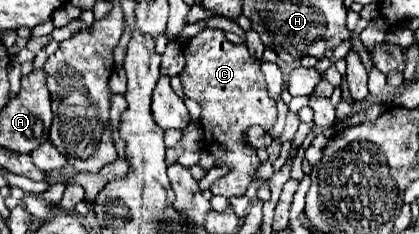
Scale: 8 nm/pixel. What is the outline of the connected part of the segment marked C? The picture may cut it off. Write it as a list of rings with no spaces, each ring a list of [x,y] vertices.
[[[205,28],[195,38],[187,40],[183,48],[185,68],[179,74],[187,98],[201,104],[201,126],[205,132],[205,146],[217,160],[217,166],[229,164],[231,172],[215,180],[209,190],[225,198],[243,196],[253,180],[261,160],[247,144],[247,128],[253,124],[269,130],[277,120],[275,102],[267,96],[267,84],[261,72],[261,60],[253,58],[245,44],[233,44],[221,30]]]

